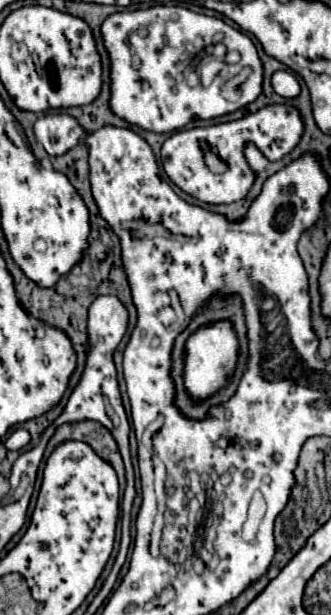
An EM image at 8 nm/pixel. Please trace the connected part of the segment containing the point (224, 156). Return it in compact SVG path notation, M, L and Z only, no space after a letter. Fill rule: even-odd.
M267 105L263 109L259 109L253 115L247 115L239 121L231 121L231 123L221 123L221 125L212 125L208 127L195 127L195 129L187 129L187 131L179 131L173 133L161 149L161 163L165 173L169 175L169 179L181 189L187 191L191 197L203 201L203 203L211 203L211 205L223 205L223 203L233 203L243 199L253 181L255 181L255 173L248 166L243 155L245 145L253 143L269 161L279 161L281 157L285 157L287 153L293 151L293 147L299 143L303 133L303 121L301 115L295 107L289 105ZM197 141L207 141L211 151L227 164L227 171L221 175L211 173L205 163L203 163L203 153L197 145Z

